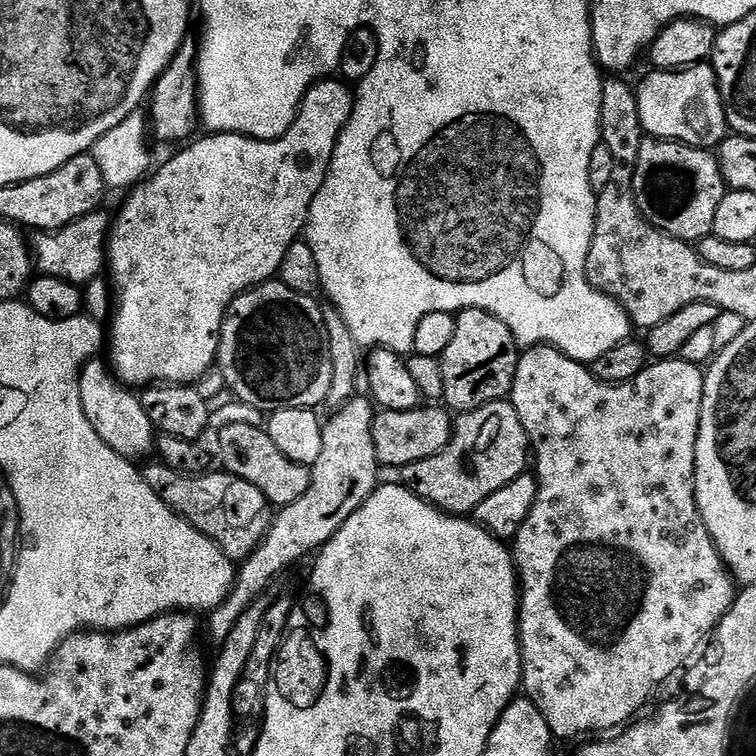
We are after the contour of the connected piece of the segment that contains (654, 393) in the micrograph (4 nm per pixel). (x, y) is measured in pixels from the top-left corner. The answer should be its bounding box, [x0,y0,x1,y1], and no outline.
[510,344,737,741]

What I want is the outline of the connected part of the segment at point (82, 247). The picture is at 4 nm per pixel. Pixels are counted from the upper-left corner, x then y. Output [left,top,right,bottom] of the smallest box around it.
[30,210,110,286]

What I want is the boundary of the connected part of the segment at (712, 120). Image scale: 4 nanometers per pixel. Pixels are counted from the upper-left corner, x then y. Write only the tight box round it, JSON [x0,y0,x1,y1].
[636,63,729,150]

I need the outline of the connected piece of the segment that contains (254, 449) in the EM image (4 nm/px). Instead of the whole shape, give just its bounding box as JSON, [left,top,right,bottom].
[218,426,312,506]

